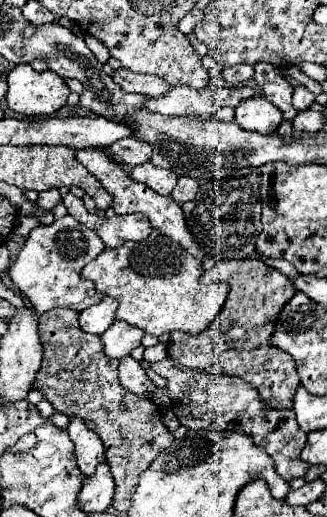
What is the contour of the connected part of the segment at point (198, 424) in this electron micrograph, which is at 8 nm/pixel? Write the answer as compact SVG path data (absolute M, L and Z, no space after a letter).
M165 358L151 364L151 370L167 380L167 394L175 416L185 428L191 430L231 430L253 438L253 442L273 458L275 470L283 480L305 476L311 464L299 458L307 432L303 432L295 420L293 410L267 410L259 398L259 392L237 376L213 376L197 370L179 370L173 360Z

